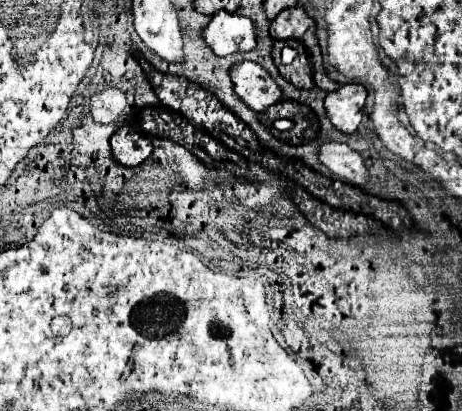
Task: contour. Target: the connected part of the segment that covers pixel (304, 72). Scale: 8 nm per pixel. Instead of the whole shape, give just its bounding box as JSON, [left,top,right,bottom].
[278,47,314,89]

